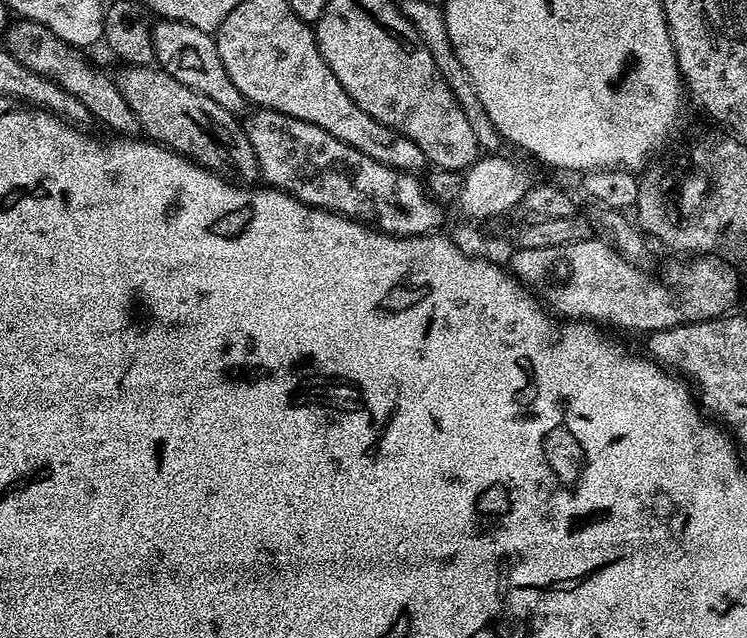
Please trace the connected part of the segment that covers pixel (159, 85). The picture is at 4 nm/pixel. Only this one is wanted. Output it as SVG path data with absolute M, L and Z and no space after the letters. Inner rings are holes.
M138 64L121 69L114 76L118 90L134 110L141 129L149 137L155 138L165 148L181 152L195 164L219 172L225 178L252 182L255 181L252 179L261 175L254 146L250 146L250 138L246 138L241 121L233 113L218 106L214 98L206 98L206 94L190 90L190 86L178 82L178 78L159 66Z

